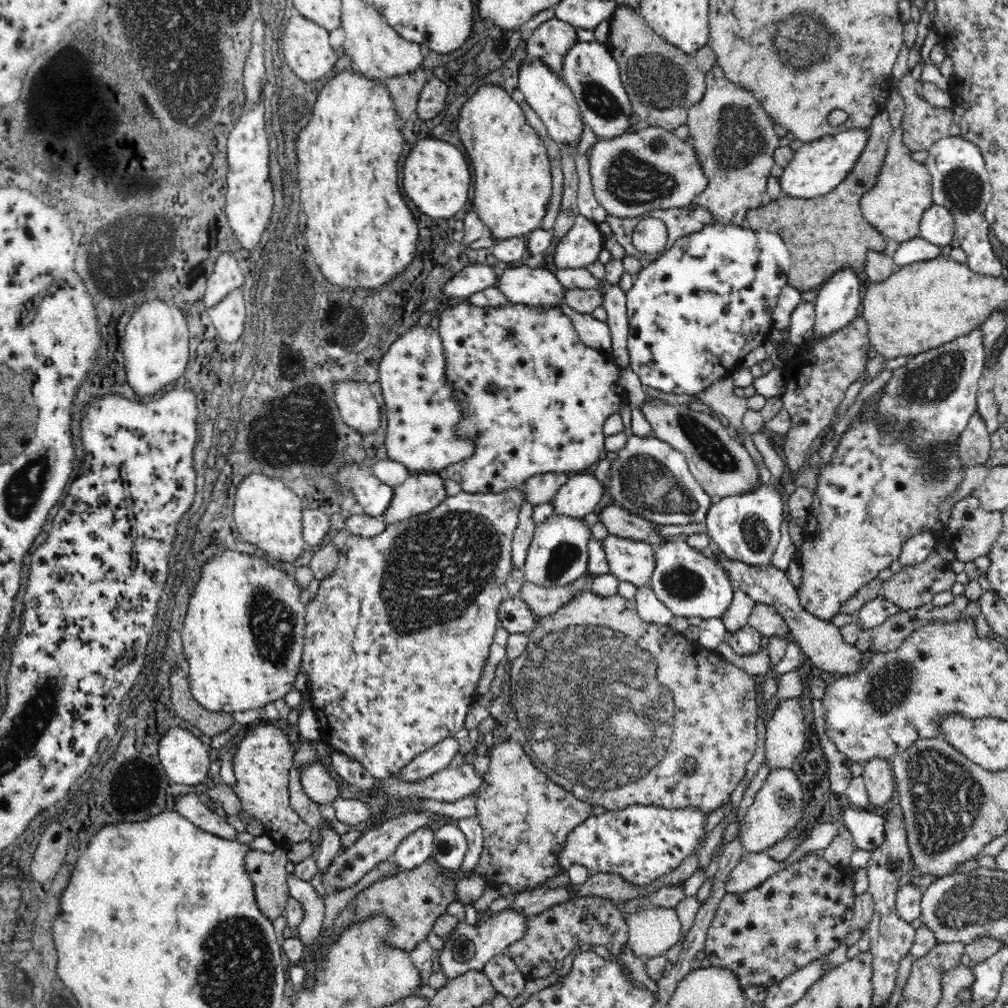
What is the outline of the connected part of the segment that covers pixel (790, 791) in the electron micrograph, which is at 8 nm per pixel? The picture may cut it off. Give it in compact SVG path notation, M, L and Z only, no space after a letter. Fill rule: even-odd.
M776 768L764 780L762 788L756 792L752 806L744 818L744 826L740 828L740 838L744 852L748 854L762 854L764 850L776 846L786 834L800 822L802 818L802 786L798 776L788 768Z

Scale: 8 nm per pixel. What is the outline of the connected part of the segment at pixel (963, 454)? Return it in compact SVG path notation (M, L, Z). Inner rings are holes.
M972 414L966 430L958 438L960 446L960 460L964 462L964 468L972 466L986 466L988 458L992 454L992 438L984 424L984 420L978 414Z

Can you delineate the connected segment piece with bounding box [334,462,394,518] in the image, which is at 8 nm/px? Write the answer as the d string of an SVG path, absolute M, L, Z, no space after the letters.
M358 462L342 466L336 472L334 482L338 488L352 490L366 516L380 518L394 500L394 488L380 482L376 476L372 476L372 468Z

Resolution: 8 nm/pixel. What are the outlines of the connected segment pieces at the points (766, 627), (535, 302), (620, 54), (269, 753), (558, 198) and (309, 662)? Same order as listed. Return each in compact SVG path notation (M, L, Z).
M756 604L750 612L748 626L758 630L762 636L772 638L774 642L784 638L790 630L790 626L784 622L784 616L780 616L778 610L770 604Z
M526 262L522 268L508 268L498 276L498 288L510 304L538 306L562 306L566 288L562 282L536 262Z
M620 6L608 18L608 22L610 36L606 46L612 52L614 62L620 66L622 82L628 90L634 114L646 126L664 128L670 132L686 124L688 110L696 106L706 94L706 74L700 72L694 56L660 38L638 14L638 10L632 10L630 6Z
M268 724L252 730L240 742L234 754L234 774L236 774L234 790L242 802L244 812L248 812L256 820L262 820L266 834L282 850L288 850L290 846L306 842L310 838L310 824L306 824L290 804L288 772L292 770L292 758L294 758L294 744L290 744L288 736L282 730Z
M516 88L512 92L512 100L518 102L518 106L524 110L526 122L532 126L532 130L544 140L544 148L548 152L550 158L550 174L552 174L552 198L548 202L548 212L542 220L542 230L554 230L560 208L562 208L562 198L564 198L564 170L562 170L562 144L552 140L548 136L548 130L544 126L544 120L540 118L540 114L526 102L524 94L520 88Z
M506 488L504 492L488 492L488 494L468 494L460 492L456 496L446 498L438 508L412 516L404 522L390 524L382 534L374 538L360 538L360 536L348 536L346 546L340 550L340 562L330 578L322 580L318 594L314 600L306 604L306 644L304 644L304 656L300 664L300 672L306 672L308 686L310 686L310 698L312 698L312 710L316 714L316 720L320 722L320 742L328 744L334 752L346 754L354 760L358 760L370 776L378 780L392 778L398 774L408 762L412 762L416 756L424 754L438 742L446 740L448 736L456 736L458 730L466 726L466 716L472 704L476 704L478 698L478 682L482 676L482 670L486 666L492 638L498 628L498 610L504 598L508 598L506 584L508 576L514 570L512 562L512 542L516 528L520 524L520 510L524 506L524 490L522 488Z

